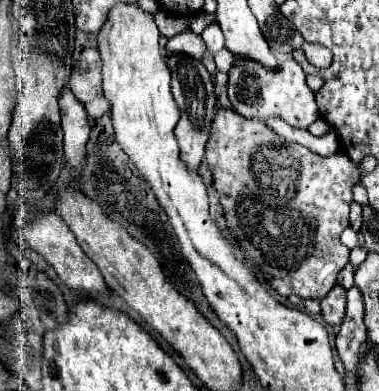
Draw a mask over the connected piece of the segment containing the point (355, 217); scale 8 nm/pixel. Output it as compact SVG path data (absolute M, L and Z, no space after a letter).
M352 202L350 206L352 206L350 208L350 226L358 232L362 226L362 206L358 202Z

